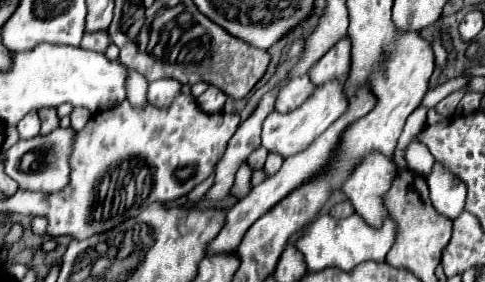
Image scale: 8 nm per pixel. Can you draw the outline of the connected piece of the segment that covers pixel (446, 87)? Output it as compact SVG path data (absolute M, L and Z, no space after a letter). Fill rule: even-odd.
M455 78L455 80L449 80L449 82L445 82L445 84L441 84L441 86L437 86L437 88L433 88L433 90L429 90L425 96L423 96L423 100L421 100L421 104L419 106L425 106L425 108L433 108L433 106L437 106L445 96L449 96L451 92L455 92L455 90L461 90L468 83L468 78Z

